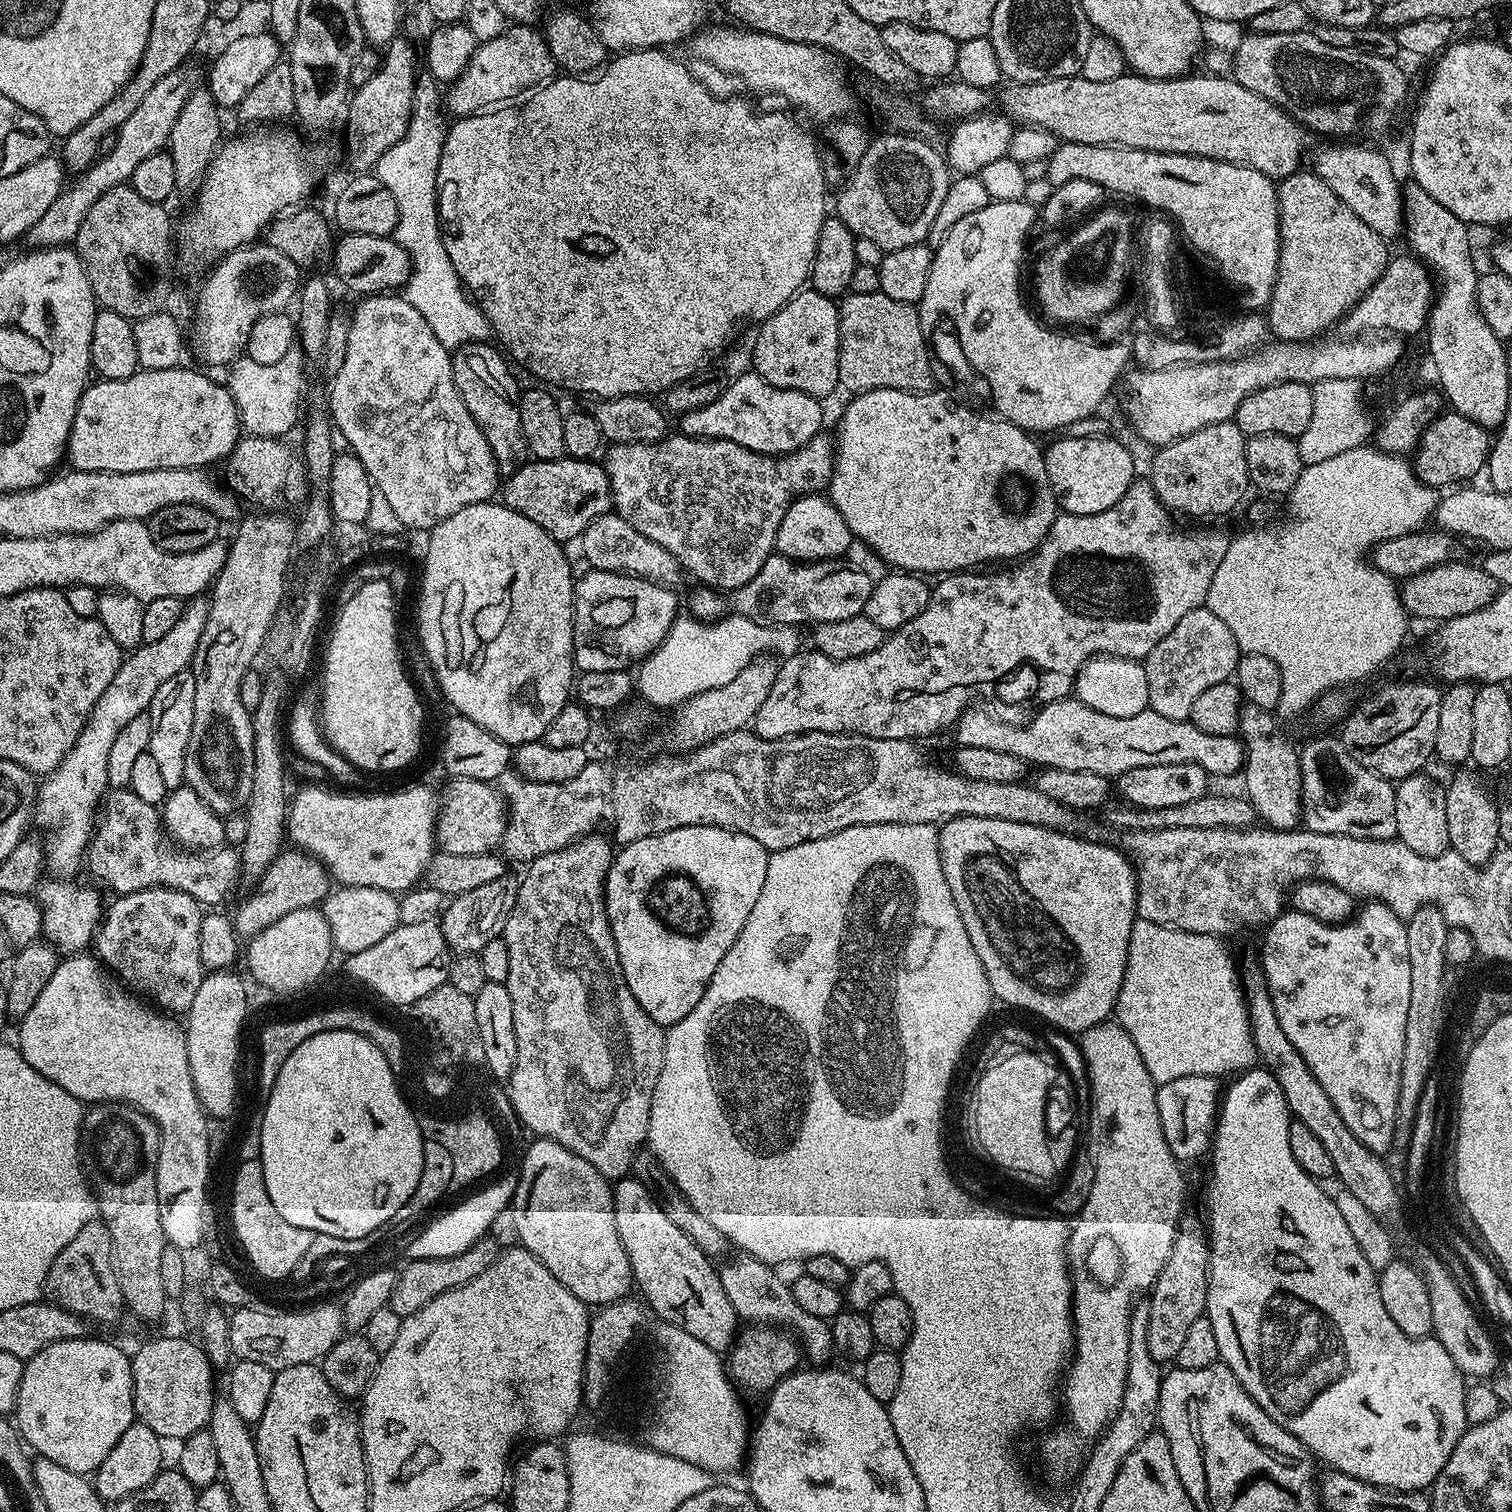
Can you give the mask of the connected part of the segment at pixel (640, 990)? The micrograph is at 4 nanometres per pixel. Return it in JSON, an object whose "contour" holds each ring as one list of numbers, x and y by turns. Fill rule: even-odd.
{"contour":[[682,826,678,830,666,830,662,834,654,834,646,838,629,840,624,848,615,853,612,865,604,879,604,905,610,922,610,930,614,934,614,946,618,946,618,962,622,962,622,974,626,978,626,986,630,986,630,994,638,998,638,1004,654,1022,662,1026,671,1026,686,1018,694,1006,698,1006,698,998,706,990,708,980,718,970,718,962,726,958,726,950,734,946,738,934,742,934,742,926,746,926,746,918,750,918,750,910,754,910,754,902,758,902,758,894,762,894,762,882,766,882,766,866,768,865,769,851,762,846,762,842,754,842,741,832,734,832,731,828,718,826]]}

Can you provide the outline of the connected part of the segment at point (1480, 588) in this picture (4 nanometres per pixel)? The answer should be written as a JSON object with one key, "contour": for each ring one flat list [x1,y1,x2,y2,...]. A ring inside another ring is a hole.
{"contour":[[1449,562,1439,564,1430,570,1422,570,1403,581,1400,588,1400,601,1413,617,1421,616,1424,620,1443,622,1450,618,1462,618,1462,614,1474,614,1474,610,1482,610,1482,606,1490,606,1502,587,1482,566,1476,568,1472,564,1456,564]]}

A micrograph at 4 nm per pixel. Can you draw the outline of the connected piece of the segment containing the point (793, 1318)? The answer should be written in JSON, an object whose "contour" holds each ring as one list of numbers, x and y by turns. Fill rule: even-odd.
{"contour":[[736,1254,725,1259,718,1268,722,1290,726,1290,726,1298,730,1298,730,1306,734,1306,737,1317,752,1326,779,1326,791,1330,798,1341,803,1355,809,1361,824,1362,828,1355,833,1355,832,1330,829,1321,814,1318,814,1314,806,1314,798,1302,794,1302,794,1294,789,1281,776,1276,777,1269,771,1264,763,1264,753,1256]]}

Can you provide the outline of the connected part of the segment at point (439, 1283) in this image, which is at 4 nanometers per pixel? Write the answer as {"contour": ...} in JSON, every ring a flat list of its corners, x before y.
{"contour":[[483,1238,470,1246,465,1253,448,1258,426,1258,425,1260,408,1260,404,1269,399,1269,396,1285,388,1299,388,1307,401,1318,410,1314,418,1314,426,1302,434,1302,438,1294,446,1294,446,1290,454,1290,482,1274,489,1268,498,1255,498,1247,491,1238]]}

